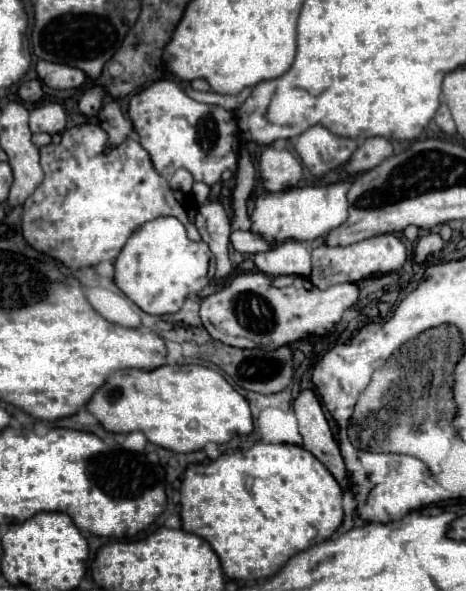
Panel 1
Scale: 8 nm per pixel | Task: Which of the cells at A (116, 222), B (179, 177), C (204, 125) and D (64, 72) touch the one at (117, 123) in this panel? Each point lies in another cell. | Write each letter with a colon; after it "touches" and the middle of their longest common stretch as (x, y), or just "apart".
A: touches (103, 130)
B: apart
C: touches (131, 121)
D: apart

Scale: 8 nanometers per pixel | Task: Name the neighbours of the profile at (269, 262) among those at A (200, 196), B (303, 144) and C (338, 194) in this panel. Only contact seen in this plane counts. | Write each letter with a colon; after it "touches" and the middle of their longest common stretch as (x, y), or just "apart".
A: apart
B: apart
C: touches (288, 240)

